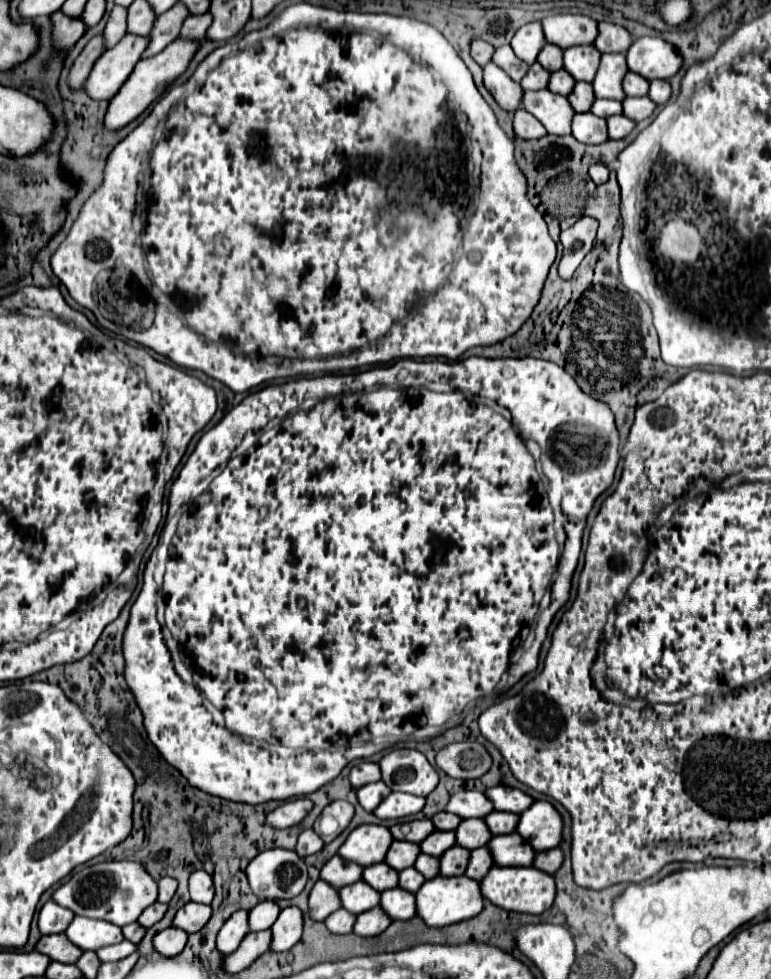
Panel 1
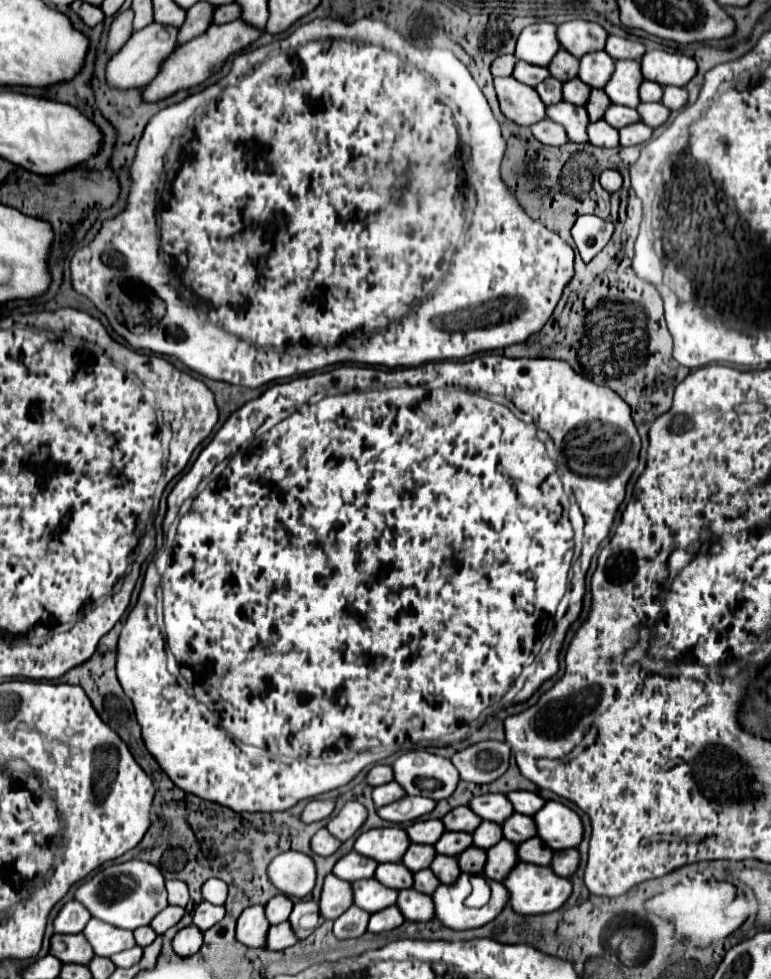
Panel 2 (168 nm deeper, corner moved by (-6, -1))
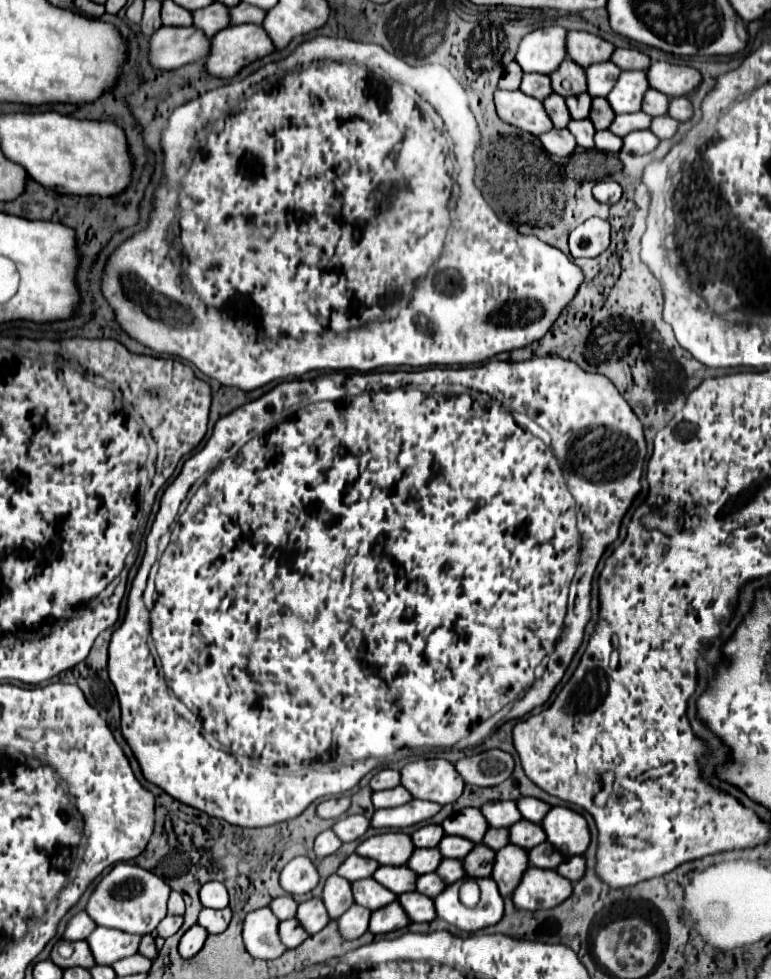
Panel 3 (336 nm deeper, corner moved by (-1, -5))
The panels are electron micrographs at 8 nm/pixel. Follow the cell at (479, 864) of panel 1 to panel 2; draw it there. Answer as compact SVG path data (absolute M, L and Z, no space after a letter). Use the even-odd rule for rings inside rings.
M503 838L499 844L487 850L487 866L483 874L487 878L501 882L507 878L507 874L513 870L515 864L517 864L517 846Z

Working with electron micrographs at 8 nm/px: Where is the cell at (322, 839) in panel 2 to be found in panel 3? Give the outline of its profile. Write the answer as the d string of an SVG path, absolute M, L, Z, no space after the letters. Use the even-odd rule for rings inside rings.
M324 830L322 834L316 836L316 842L314 842L314 852L318 858L324 858L324 856L330 856L334 854L338 848L342 846L342 842L336 838L336 834L332 830Z

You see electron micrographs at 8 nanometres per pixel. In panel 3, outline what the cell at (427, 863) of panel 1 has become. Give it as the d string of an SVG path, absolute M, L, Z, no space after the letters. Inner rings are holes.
M442 860L436 874L444 880L444 884L454 884L456 880L462 880L466 876L460 860Z

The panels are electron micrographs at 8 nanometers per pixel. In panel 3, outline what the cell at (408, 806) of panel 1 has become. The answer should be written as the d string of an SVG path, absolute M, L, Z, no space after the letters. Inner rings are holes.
M412 800L396 808L384 808L376 810L372 816L372 826L374 828L406 828L420 824L428 818L432 818L442 806L426 800Z

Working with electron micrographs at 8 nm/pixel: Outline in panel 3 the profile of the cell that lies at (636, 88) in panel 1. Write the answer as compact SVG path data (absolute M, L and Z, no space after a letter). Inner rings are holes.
M648 90L642 100L642 110L650 116L662 116L668 110L668 96L658 90Z

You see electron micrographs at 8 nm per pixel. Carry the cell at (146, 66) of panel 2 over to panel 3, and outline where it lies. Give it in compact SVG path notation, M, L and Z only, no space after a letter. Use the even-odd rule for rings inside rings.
M162 26L150 36L148 44L148 62L156 70L176 70L184 64L198 62L208 54L210 40L202 30Z

